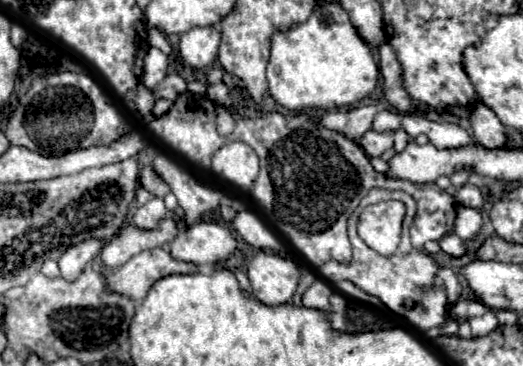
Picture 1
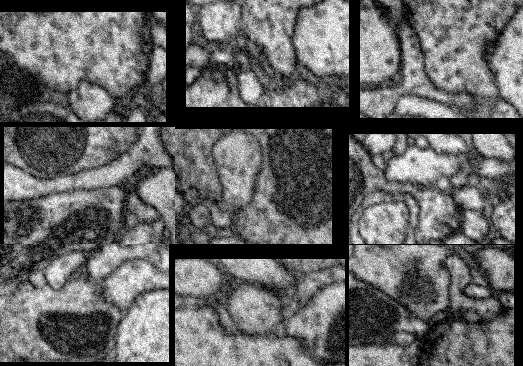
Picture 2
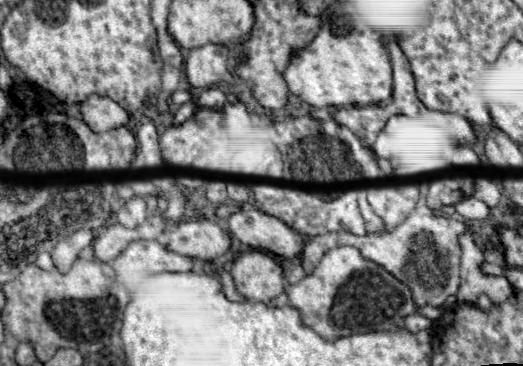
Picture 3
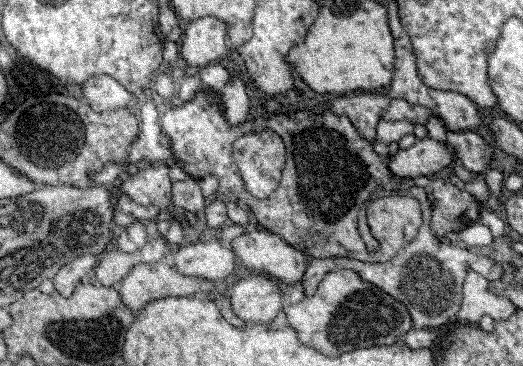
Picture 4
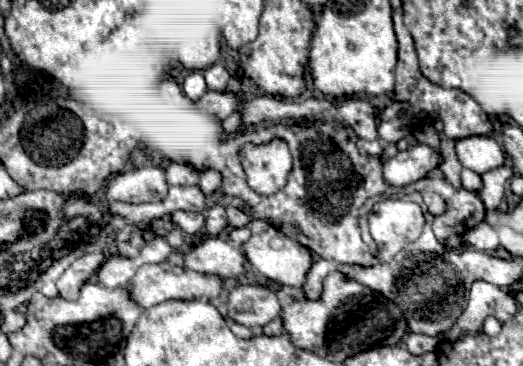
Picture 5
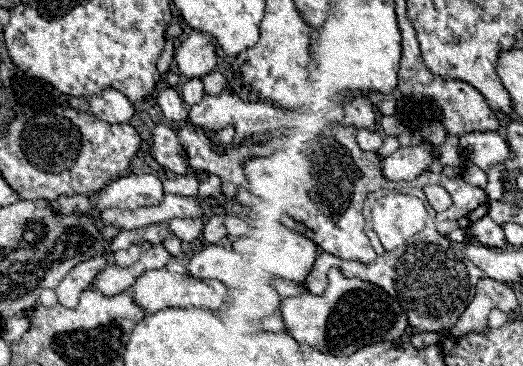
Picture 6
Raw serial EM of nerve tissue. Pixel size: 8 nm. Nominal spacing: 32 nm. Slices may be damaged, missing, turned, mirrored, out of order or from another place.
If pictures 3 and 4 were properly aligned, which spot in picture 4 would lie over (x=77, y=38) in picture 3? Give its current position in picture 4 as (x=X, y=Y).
(x=77, y=15)

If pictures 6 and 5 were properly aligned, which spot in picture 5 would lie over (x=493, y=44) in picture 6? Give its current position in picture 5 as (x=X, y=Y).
(x=491, y=51)

